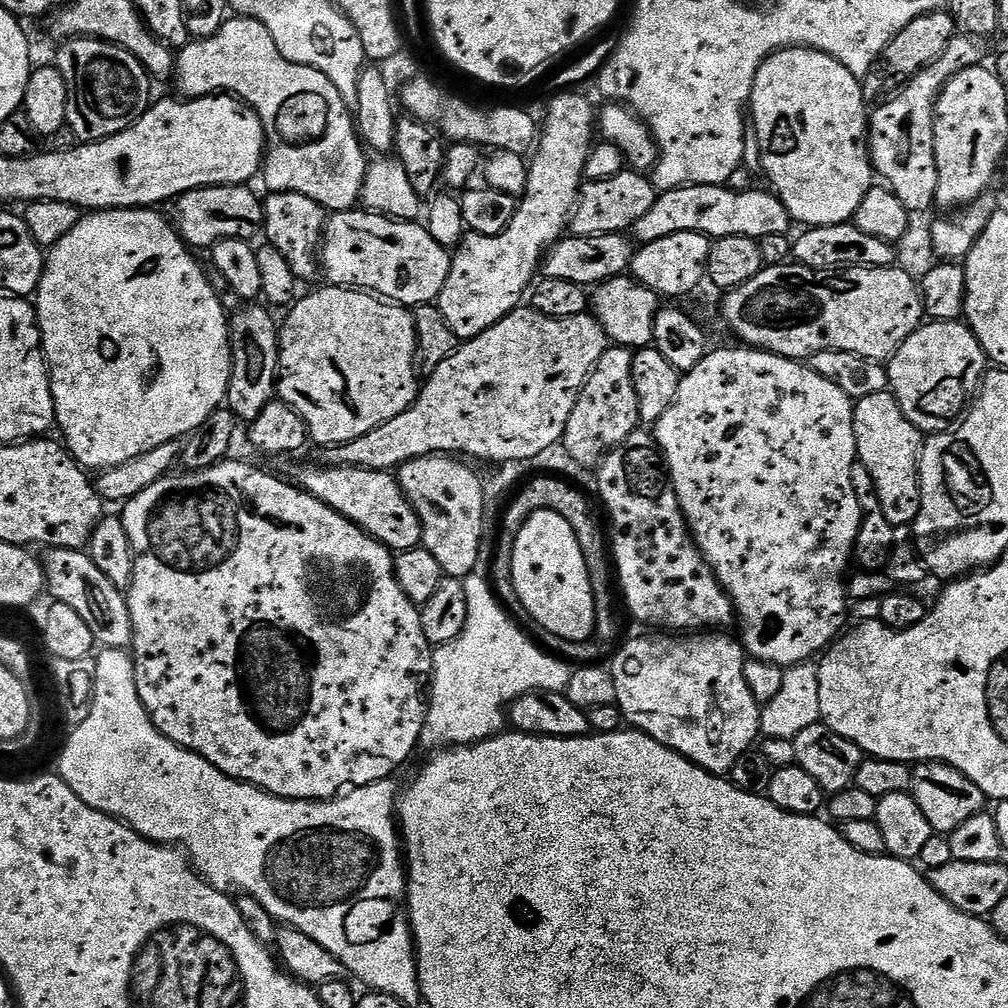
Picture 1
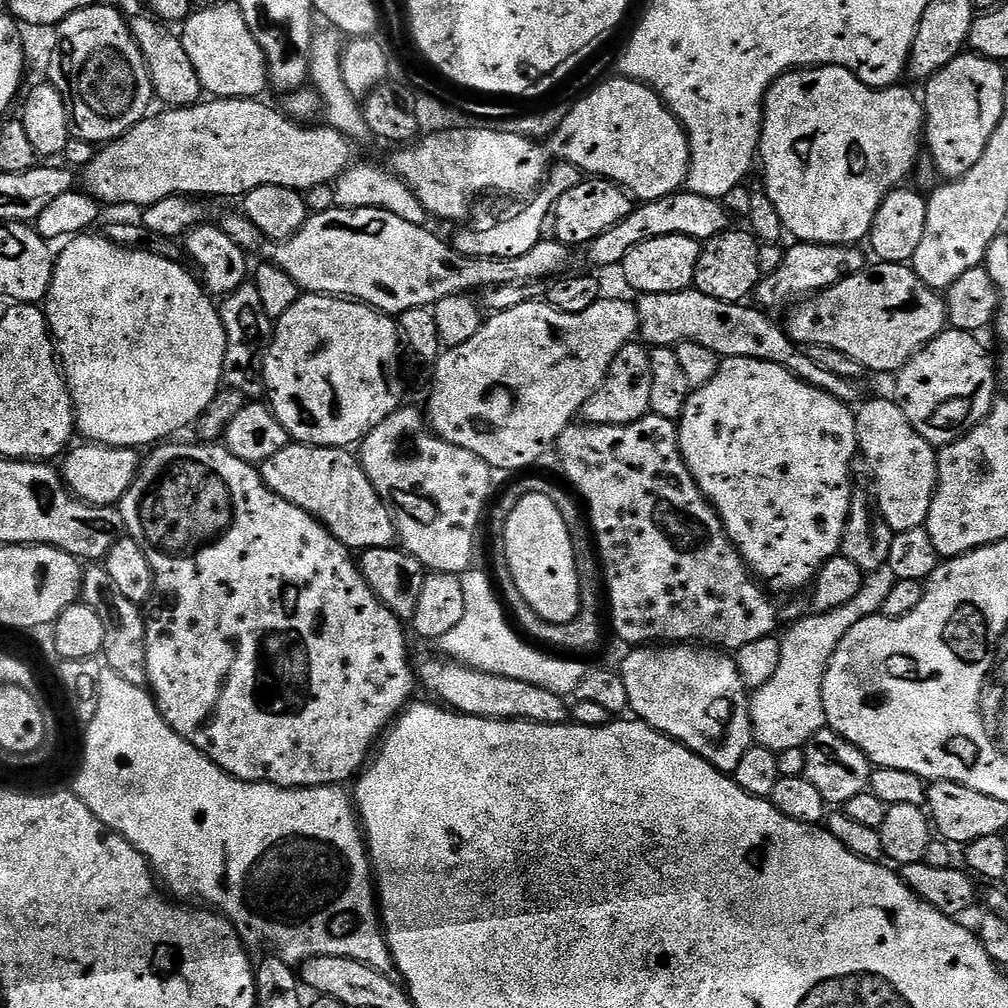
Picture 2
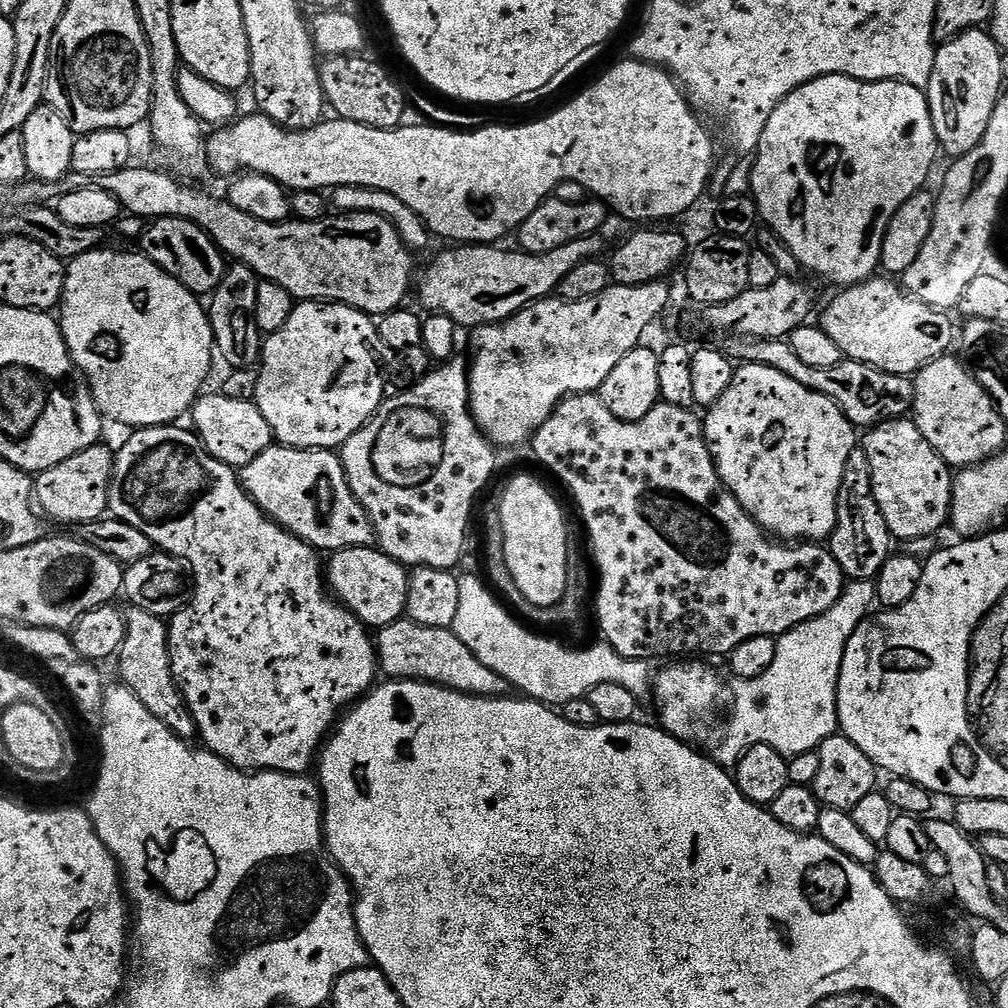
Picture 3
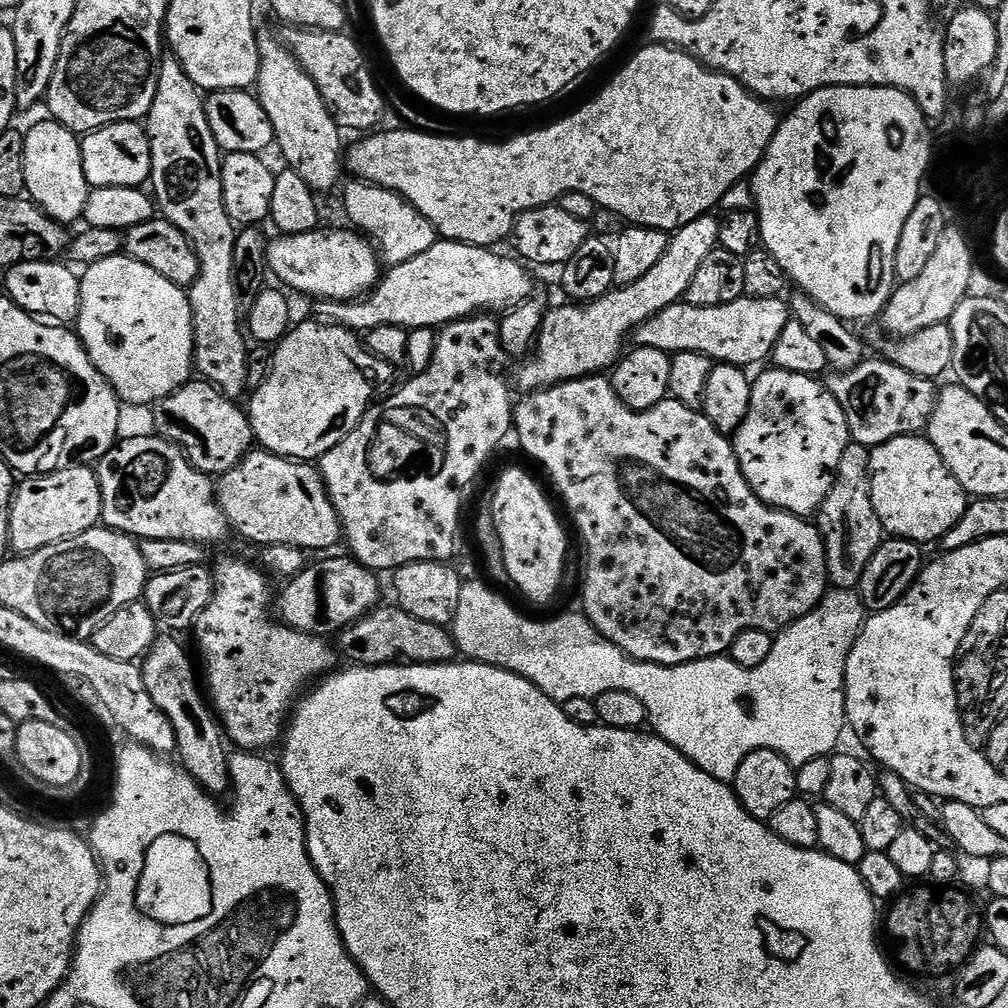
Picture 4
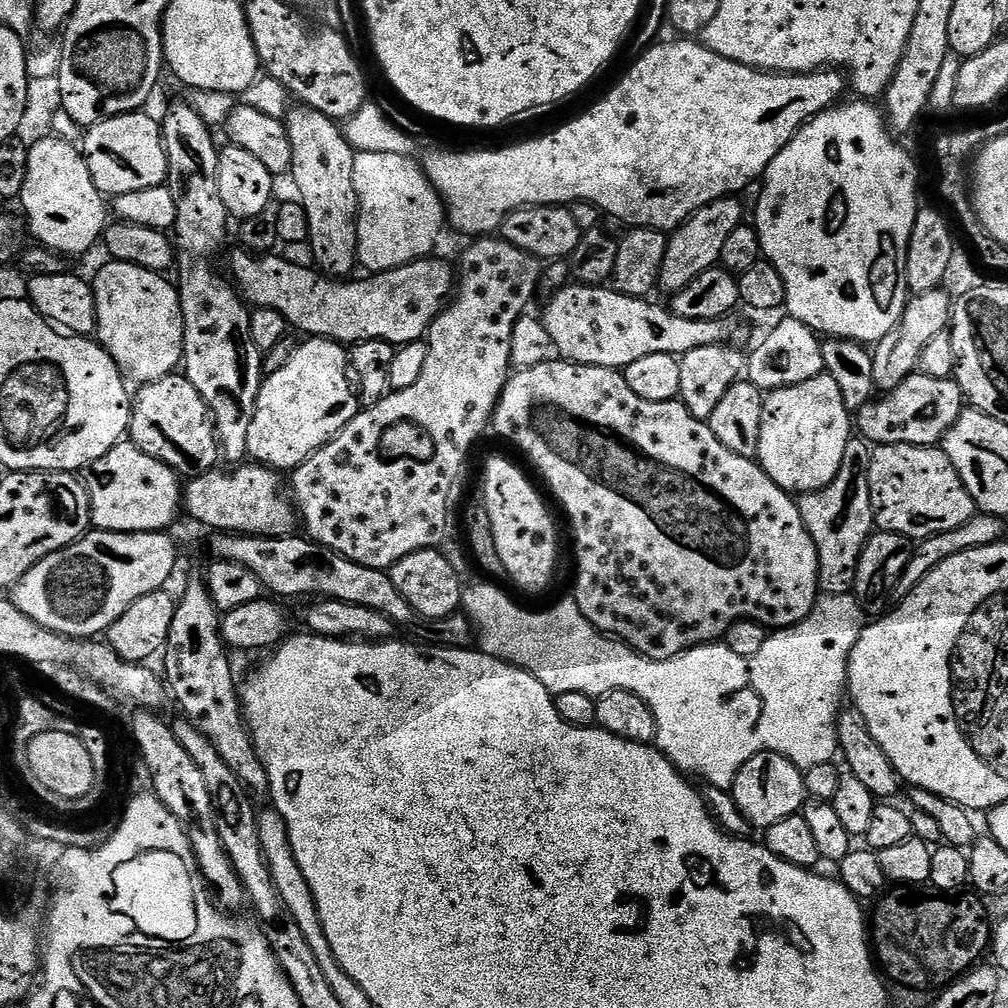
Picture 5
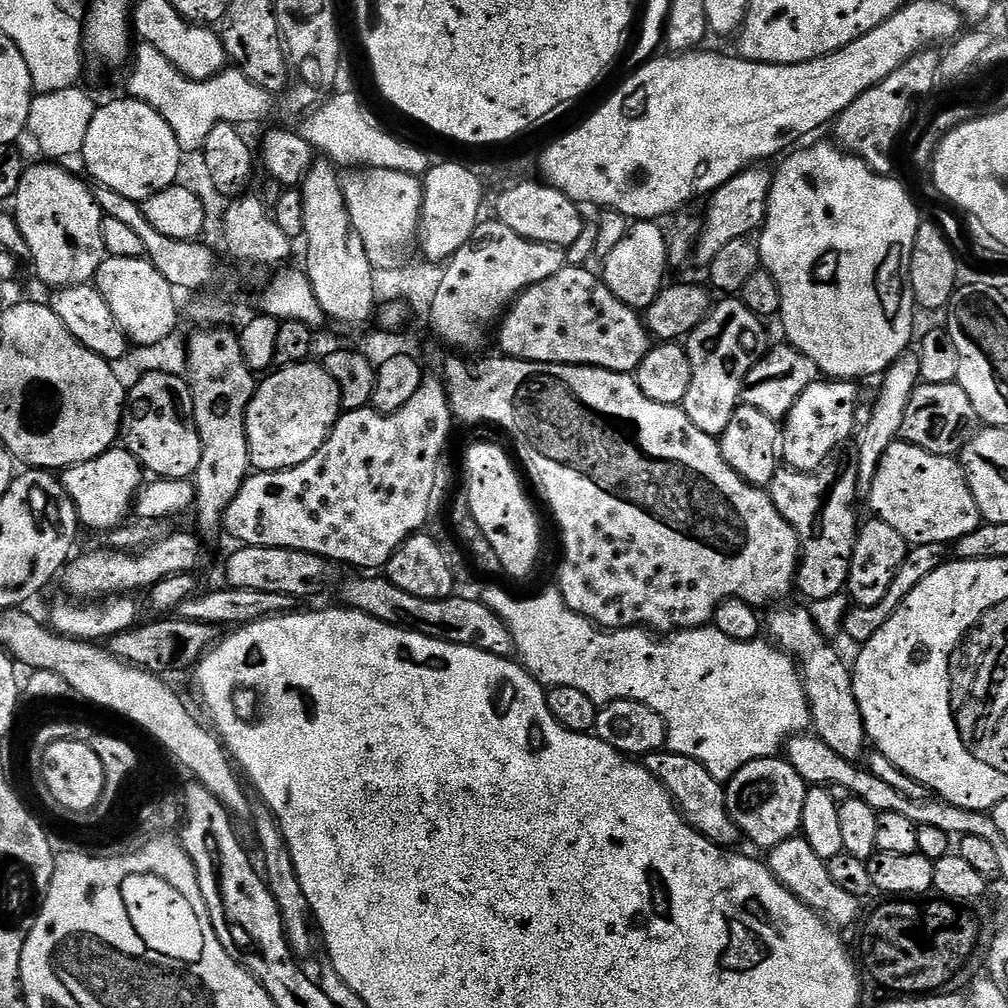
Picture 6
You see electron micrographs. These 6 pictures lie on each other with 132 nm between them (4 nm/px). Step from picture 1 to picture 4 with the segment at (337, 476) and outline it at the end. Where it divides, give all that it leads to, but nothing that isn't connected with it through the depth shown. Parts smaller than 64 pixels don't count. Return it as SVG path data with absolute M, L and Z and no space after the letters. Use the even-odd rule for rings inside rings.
M253 450L234 470L219 477L215 490L216 503L224 511L231 531L252 544L313 548L320 552L341 543L340 519L315 463Z

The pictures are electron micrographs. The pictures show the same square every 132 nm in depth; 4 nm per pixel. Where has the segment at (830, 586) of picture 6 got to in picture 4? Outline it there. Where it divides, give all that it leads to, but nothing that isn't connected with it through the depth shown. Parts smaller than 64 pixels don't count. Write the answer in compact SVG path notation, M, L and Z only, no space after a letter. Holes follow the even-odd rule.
M855 442L849 443L848 449L842 454L842 462L836 471L834 486L830 490L826 502L822 502L818 513L820 537L824 540L824 557L828 563L828 583L833 589L859 589L862 574L866 574L866 566L870 566L870 558L874 558L874 554L880 549L886 536L884 527L880 525L880 519L874 510L874 502L870 494L872 479L868 471L870 470L871 457L871 451L866 446Z

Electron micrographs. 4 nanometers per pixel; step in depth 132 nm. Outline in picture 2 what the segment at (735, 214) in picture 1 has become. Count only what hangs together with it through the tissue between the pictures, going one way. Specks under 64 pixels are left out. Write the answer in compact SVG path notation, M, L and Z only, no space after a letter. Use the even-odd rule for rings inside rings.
M681 190L672 196L649 200L633 207L632 213L618 226L610 226L606 234L598 234L586 246L588 260L596 268L612 268L623 265L626 254L634 250L642 242L650 238L662 238L663 236L685 236L701 242L714 238L718 234L729 231L730 213L724 208L723 203L710 198L702 198L702 194L694 194L687 190Z

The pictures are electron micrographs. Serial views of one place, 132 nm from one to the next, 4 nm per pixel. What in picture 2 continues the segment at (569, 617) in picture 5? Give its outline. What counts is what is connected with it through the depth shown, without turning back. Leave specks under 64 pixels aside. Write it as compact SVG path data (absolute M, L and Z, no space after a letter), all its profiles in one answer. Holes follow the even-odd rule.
M887 566L869 572L854 602L846 602L846 606L831 608L829 612L808 614L805 620L798 621L782 636L782 662L778 662L778 674L774 674L766 686L755 689L750 700L752 734L759 747L779 754L803 748L810 738L814 738L814 734L825 731L822 682L830 658L834 650L838 650L838 642L850 634L850 626L858 626L858 622L877 615L883 609L886 597L890 595L890 590L894 590L896 582L897 578ZM469 570L460 576L462 594L466 598L466 610L462 613L462 622L458 622L458 626L454 626L450 634L446 634L438 641L439 651L447 659L465 664L467 668L506 678L518 678L522 682L534 682L534 686L542 686L563 697L575 693L576 687L584 677L585 665L582 666L578 661L572 660L576 658L559 660L556 656L547 656L546 653L531 648L527 644L529 641L510 623L505 605L494 587L493 577L487 571L484 571L485 573L476 571Z

